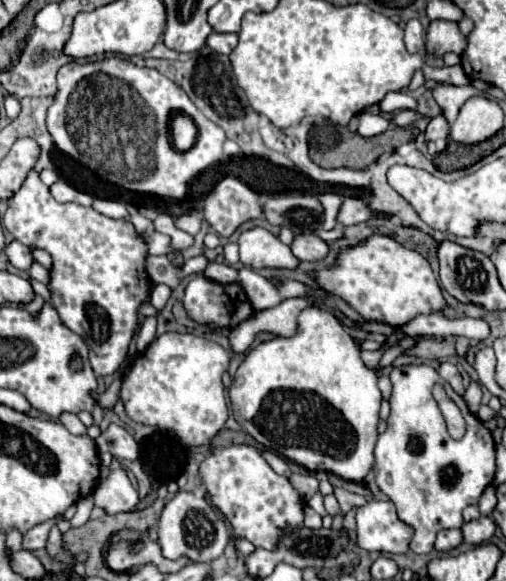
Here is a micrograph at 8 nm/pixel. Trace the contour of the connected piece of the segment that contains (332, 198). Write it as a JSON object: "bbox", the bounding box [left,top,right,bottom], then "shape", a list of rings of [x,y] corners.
{"bbox":[317,192,344,230],"shape":[[[325,192],[317,195],[317,198],[324,208],[324,217],[322,220],[322,227],[331,230],[337,225],[337,214],[339,214],[339,208],[343,203],[344,197],[333,192]]]}

